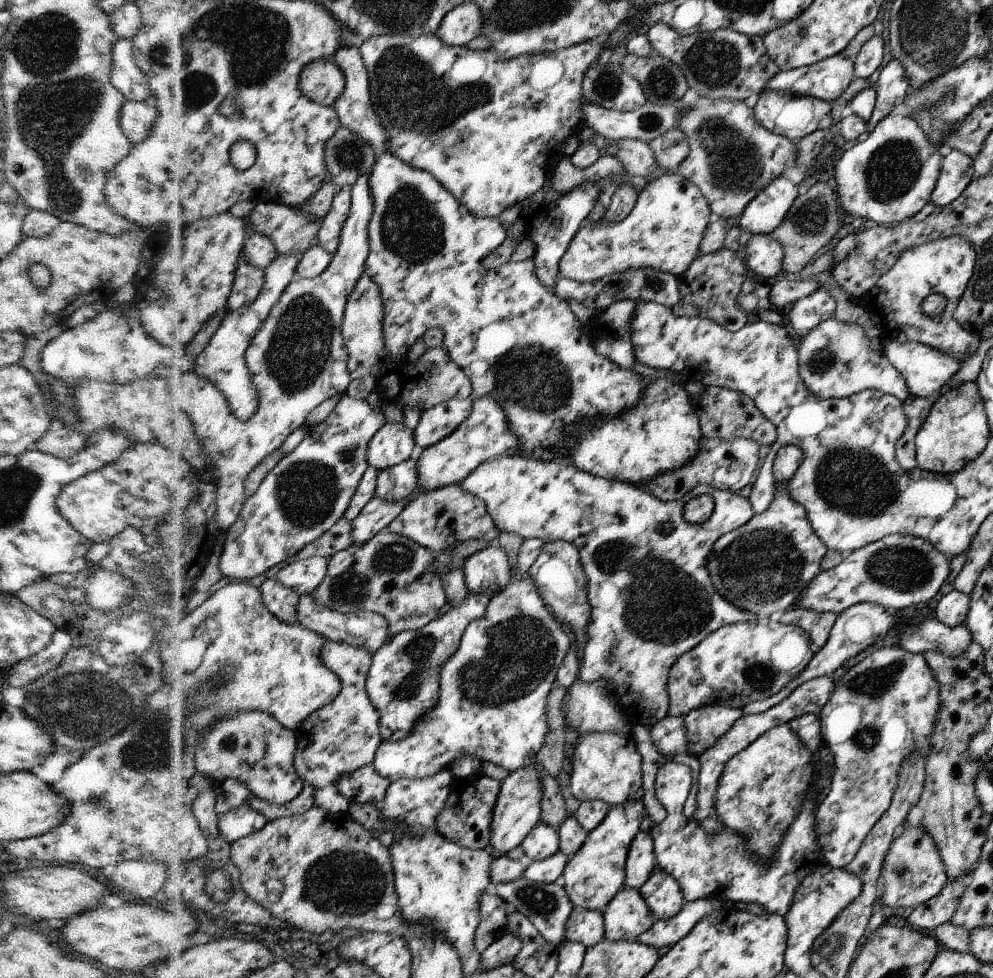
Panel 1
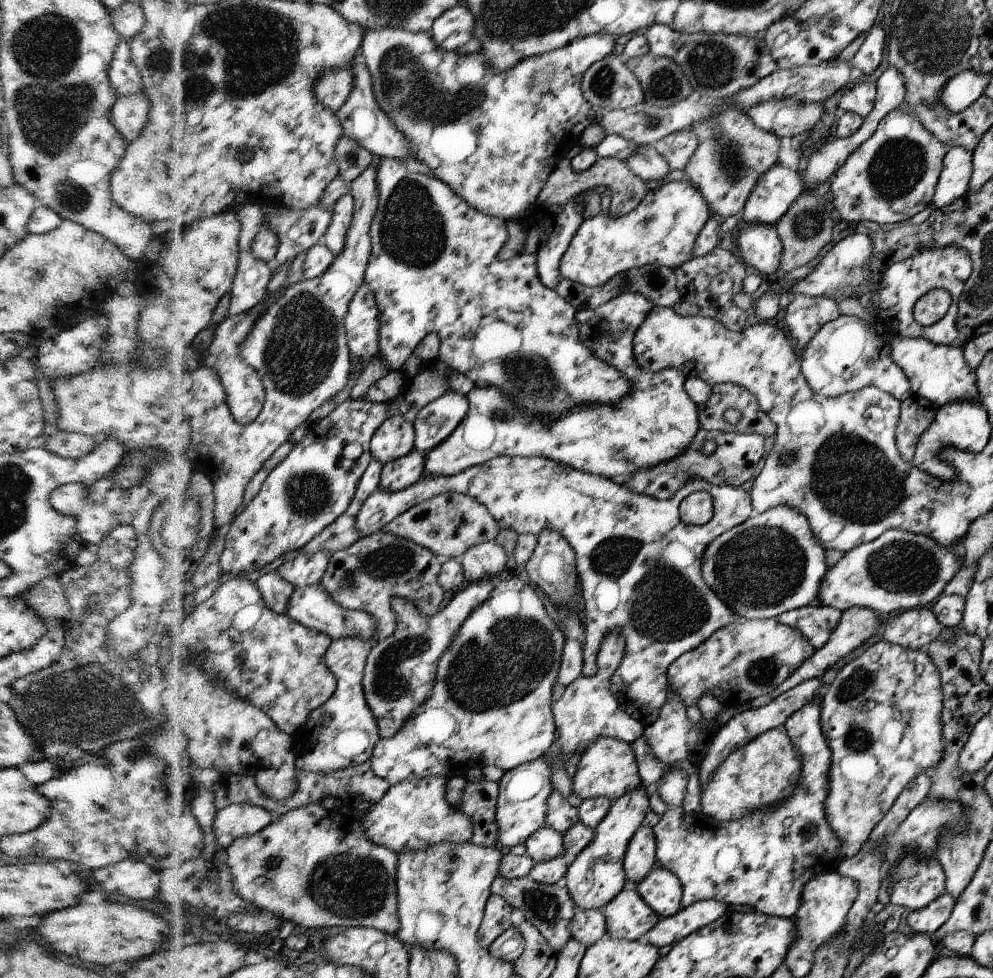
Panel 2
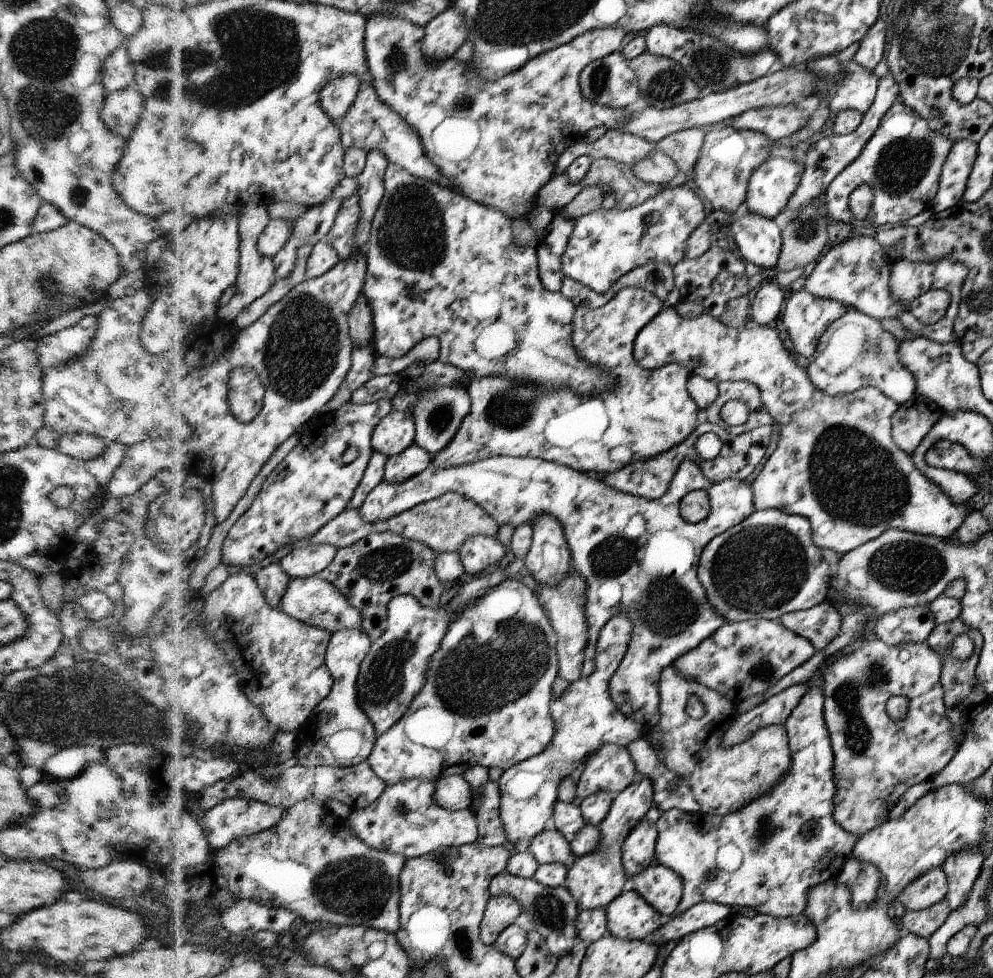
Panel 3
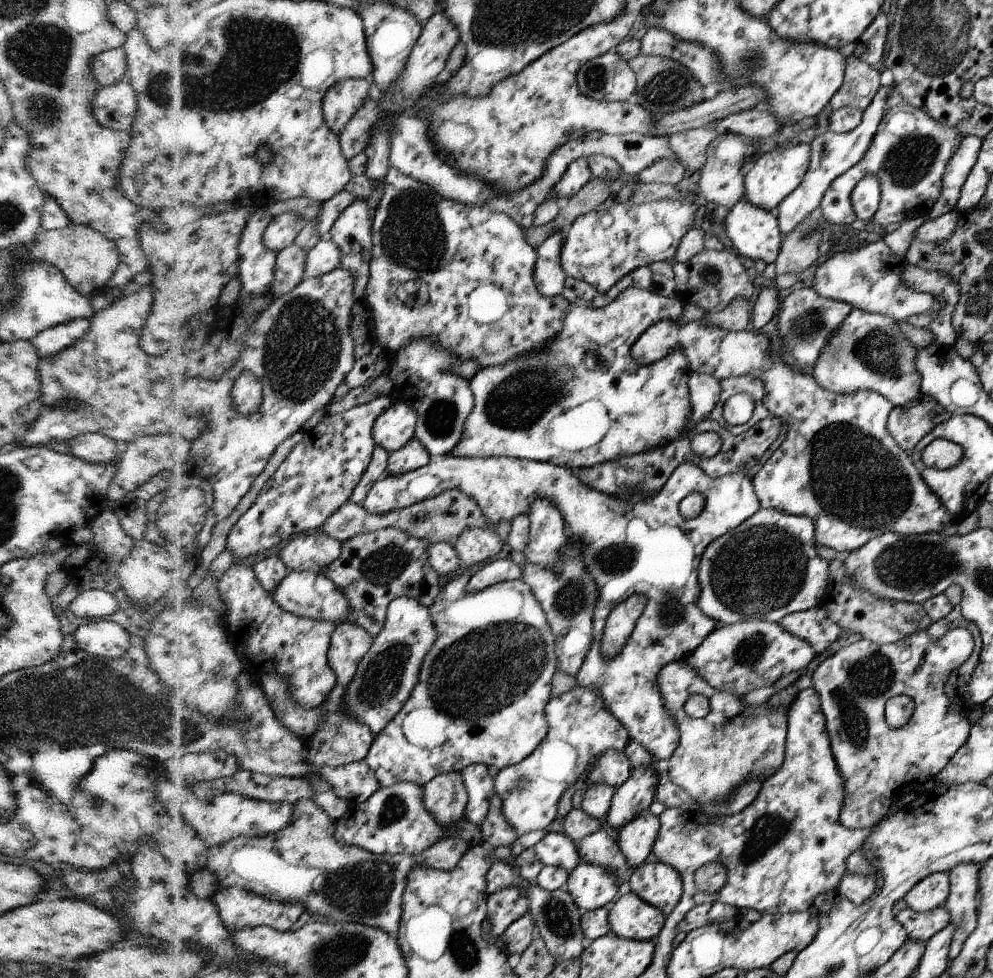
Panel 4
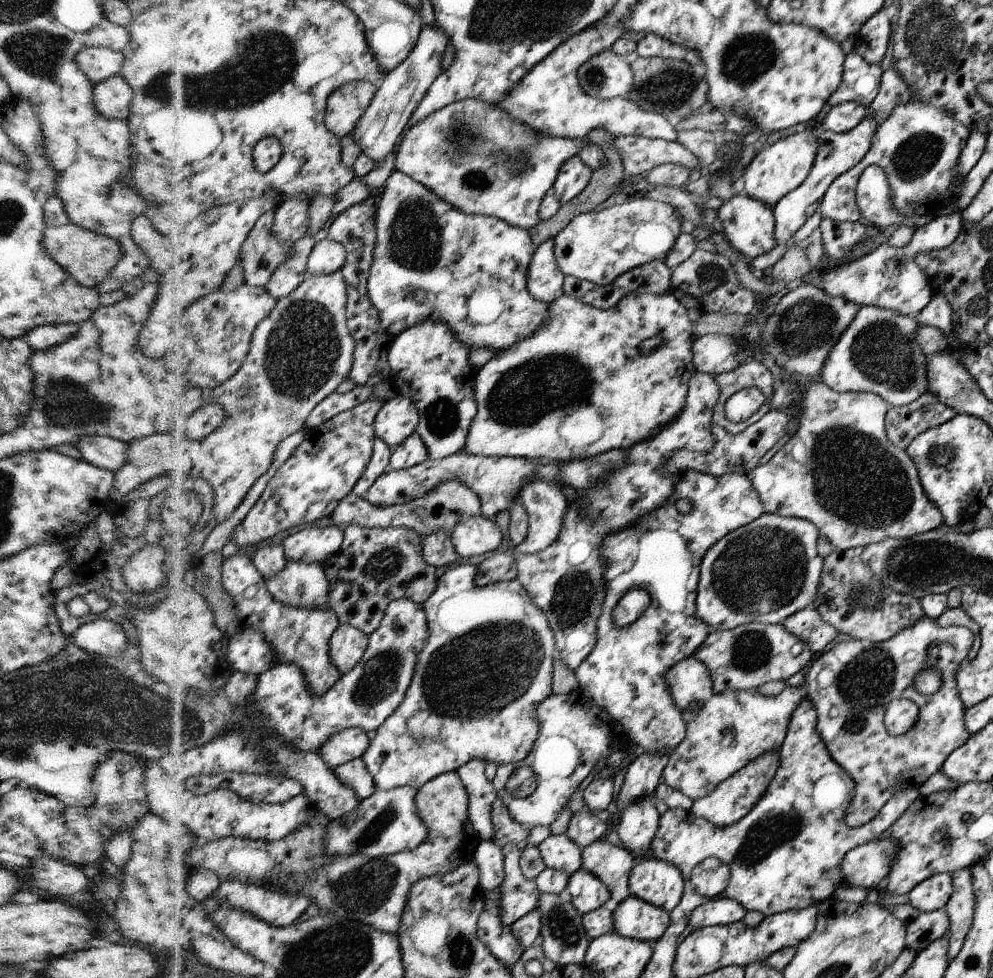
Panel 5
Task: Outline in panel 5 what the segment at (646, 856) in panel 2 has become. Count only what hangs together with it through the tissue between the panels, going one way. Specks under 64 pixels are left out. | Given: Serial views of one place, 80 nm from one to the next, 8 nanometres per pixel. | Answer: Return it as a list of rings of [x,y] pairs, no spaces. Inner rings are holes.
[[[645,797],[620,811],[618,836],[624,848],[634,858],[644,856],[659,832],[659,818],[662,816],[654,807],[654,797]]]

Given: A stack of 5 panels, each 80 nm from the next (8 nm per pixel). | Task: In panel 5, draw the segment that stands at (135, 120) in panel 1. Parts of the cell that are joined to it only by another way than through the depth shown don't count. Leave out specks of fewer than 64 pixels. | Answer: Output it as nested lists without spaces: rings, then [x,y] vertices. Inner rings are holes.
[[[119,74],[94,85],[93,105],[107,121],[126,121],[133,99],[132,87]]]

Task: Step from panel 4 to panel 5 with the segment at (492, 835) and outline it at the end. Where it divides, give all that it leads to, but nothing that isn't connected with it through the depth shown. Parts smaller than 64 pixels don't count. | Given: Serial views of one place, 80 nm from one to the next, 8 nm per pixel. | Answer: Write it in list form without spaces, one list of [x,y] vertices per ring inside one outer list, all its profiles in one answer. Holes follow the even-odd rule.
[[[497,796],[491,808],[491,818],[494,824],[494,841],[501,849],[504,845],[517,843],[523,845],[527,840],[529,830],[522,828],[509,813],[505,804]]]

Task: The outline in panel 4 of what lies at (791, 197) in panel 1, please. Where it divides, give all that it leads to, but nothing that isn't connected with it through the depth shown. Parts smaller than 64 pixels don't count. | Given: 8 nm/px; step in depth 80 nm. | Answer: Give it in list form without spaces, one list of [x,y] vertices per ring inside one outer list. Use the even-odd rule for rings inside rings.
[[[809,144],[781,146],[773,151],[759,155],[745,171],[744,198],[764,211],[775,213],[778,206],[793,191],[799,188],[807,174],[811,162]]]

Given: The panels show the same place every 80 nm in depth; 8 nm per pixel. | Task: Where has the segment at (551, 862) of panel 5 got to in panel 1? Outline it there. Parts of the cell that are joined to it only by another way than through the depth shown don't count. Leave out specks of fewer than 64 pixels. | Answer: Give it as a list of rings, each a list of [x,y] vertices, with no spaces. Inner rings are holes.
[[[541,822],[527,838],[524,838],[521,846],[530,860],[546,860],[559,852],[559,832],[554,827]]]

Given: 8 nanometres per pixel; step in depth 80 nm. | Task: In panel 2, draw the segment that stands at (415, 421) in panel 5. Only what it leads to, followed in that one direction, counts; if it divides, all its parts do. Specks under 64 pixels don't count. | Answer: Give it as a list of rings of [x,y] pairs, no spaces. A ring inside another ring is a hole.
[[[402,415],[390,417],[375,434],[371,449],[375,460],[388,464],[416,450],[417,430]]]

